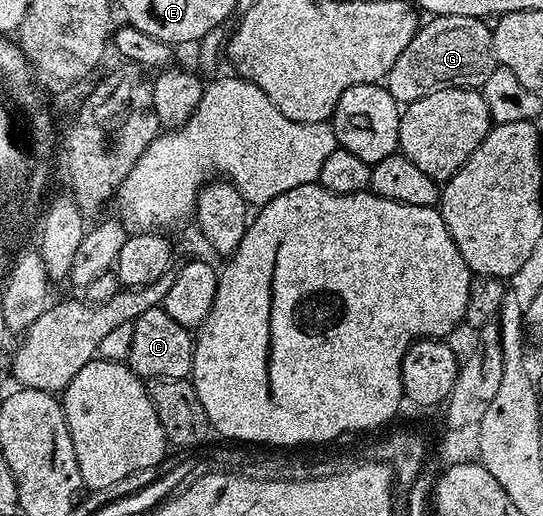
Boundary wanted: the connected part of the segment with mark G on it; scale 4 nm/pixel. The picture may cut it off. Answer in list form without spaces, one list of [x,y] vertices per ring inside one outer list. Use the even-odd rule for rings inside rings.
[[[433,16],[416,30],[414,39],[394,59],[386,78],[386,87],[398,103],[417,101],[443,89],[480,89],[497,67],[492,53],[492,29],[478,17]]]

